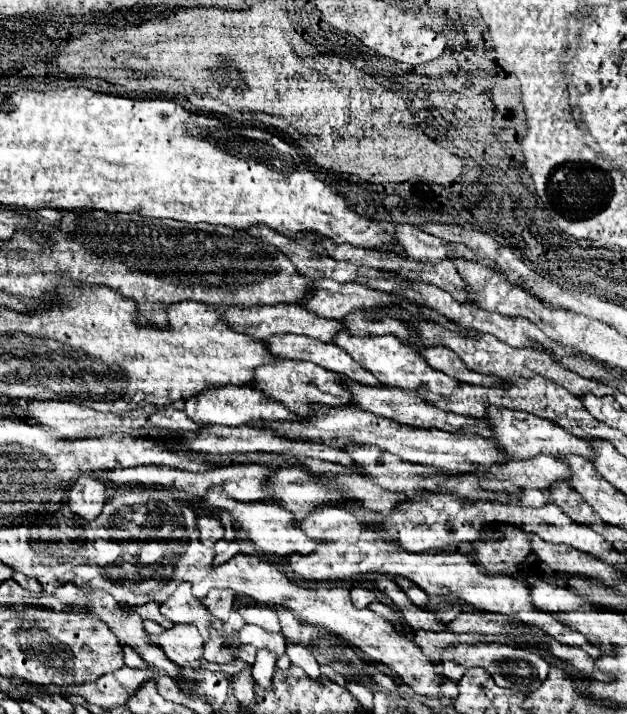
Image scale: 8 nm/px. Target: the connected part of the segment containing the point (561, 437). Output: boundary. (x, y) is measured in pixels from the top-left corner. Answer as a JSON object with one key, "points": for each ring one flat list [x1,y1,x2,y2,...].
{"points":[[512,409,492,411,492,415,486,421,490,423,492,437,514,459,532,459,536,455,554,455,554,457,578,455,578,457,584,457,584,459,594,459,596,457,592,445,586,443,584,439,578,439,572,433,564,431,562,427,556,427,556,423,548,423,548,419,540,419,540,417,528,415,524,411,512,411]]}

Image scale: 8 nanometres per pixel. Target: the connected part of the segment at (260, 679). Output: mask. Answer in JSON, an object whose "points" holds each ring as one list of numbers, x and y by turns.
{"points":[[260,651,256,655,256,661,252,665,252,679,260,687,272,687,272,673,274,673,276,661,278,661,276,655,270,651]]}

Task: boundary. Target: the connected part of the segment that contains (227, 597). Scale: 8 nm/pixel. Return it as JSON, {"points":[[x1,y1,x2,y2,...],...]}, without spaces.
{"points":[[212,591,210,595,208,595,208,601,206,601,206,605,210,607,210,611,218,617,218,619,222,619,222,621,226,621,226,617,228,617,228,611,232,609,232,603,234,603,234,593,230,591]]}

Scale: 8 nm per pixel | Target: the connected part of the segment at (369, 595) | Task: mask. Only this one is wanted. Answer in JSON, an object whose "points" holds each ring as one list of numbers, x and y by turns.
{"points":[[357,586,351,590,351,600,354,606,358,609,368,607,370,603,377,601,374,592,361,586]]}

